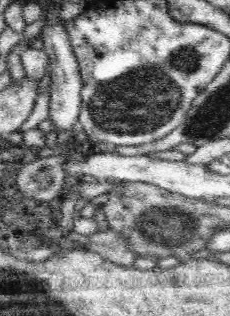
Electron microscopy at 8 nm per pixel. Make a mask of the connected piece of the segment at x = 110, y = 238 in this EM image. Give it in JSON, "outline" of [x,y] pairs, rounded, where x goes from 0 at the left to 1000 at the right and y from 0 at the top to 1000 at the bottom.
{"outline":[[[478,722],[391,744],[378,785],[500,835],[565,845],[591,826],[591,804],[561,788],[539,750]]]}

